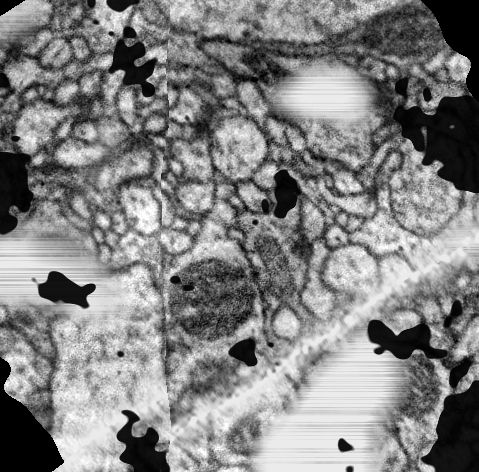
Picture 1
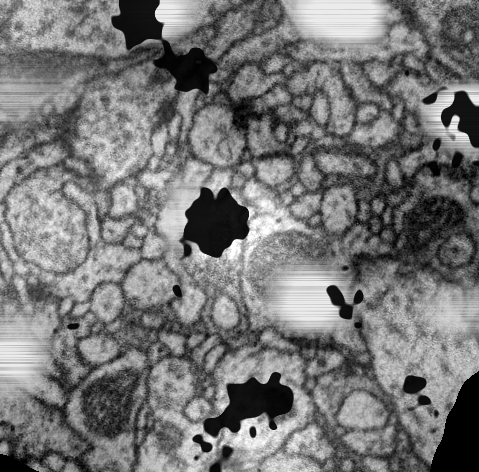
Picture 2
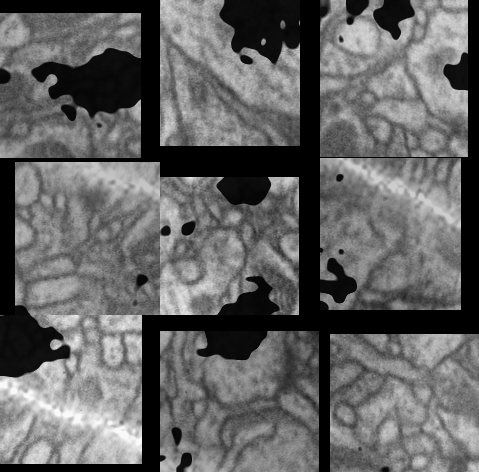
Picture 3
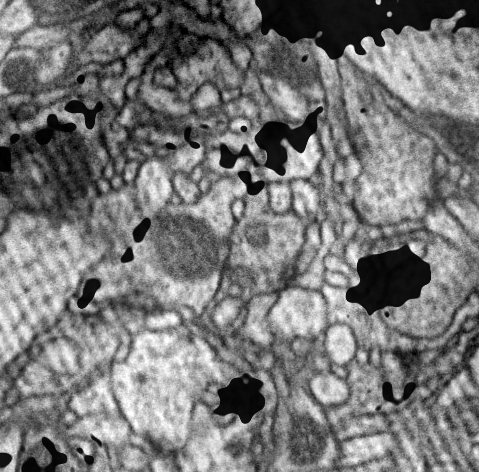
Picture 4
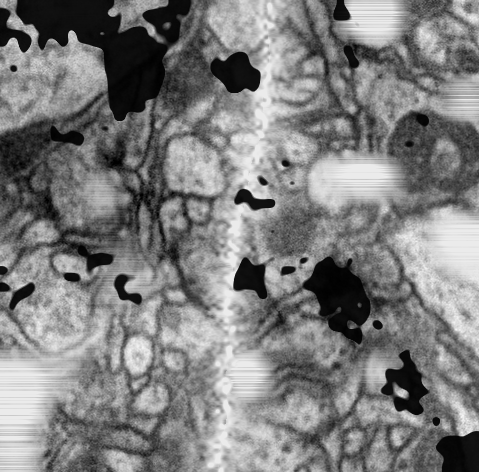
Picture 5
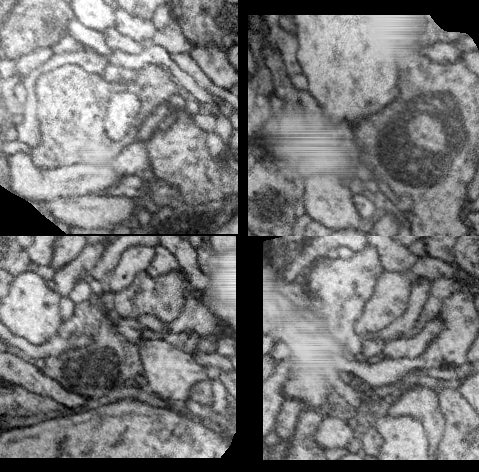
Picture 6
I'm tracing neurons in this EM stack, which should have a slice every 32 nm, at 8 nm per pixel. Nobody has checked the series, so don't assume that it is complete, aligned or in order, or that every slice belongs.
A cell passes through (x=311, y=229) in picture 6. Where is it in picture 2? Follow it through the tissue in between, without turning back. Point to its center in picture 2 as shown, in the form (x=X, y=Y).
(x=308, y=206)

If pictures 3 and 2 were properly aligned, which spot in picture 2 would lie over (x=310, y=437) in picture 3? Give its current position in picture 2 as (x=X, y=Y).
(x=25, y=179)

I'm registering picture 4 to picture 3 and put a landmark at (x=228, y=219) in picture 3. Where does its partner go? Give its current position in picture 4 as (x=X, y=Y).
(x=260, y=362)

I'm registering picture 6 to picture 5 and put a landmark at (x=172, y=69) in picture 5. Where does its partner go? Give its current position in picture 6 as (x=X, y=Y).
(x=94, y=386)

